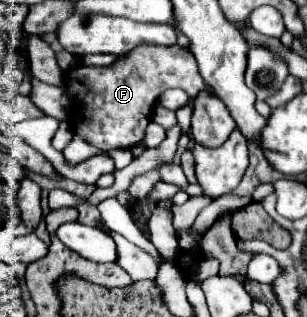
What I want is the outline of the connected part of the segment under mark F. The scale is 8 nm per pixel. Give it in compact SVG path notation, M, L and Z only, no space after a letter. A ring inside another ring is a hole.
M175 44L175 46L139 46L131 54L121 56L115 64L103 68L103 66L85 66L77 64L63 72L63 86L71 98L73 104L73 128L77 134L83 134L91 146L101 150L115 150L115 148L131 148L139 142L143 142L145 126L151 120L151 110L157 102L157 98L169 90L169 88L181 88L191 98L205 88L205 82L199 74L197 62L191 54L191 50Z

